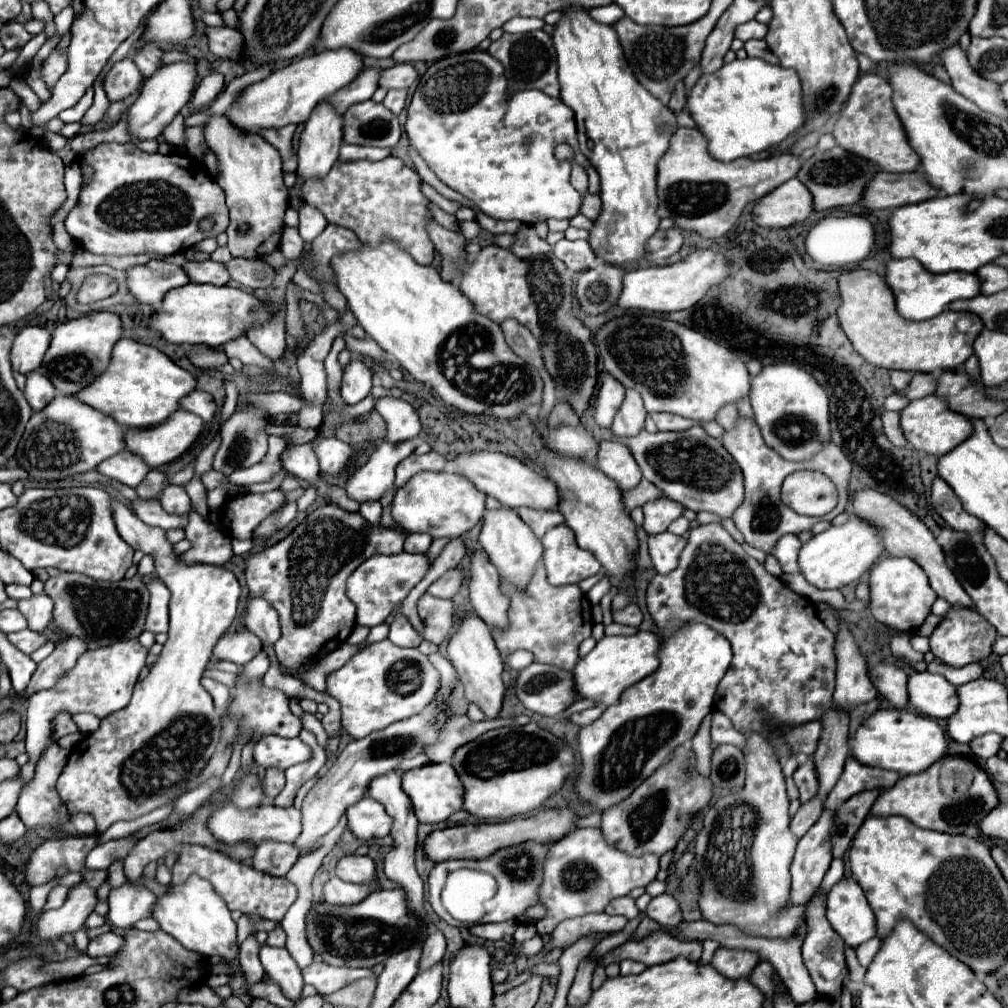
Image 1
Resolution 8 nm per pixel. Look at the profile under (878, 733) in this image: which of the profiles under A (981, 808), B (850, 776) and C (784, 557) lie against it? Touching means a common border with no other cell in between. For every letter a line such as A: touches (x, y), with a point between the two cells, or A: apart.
A: touches (922, 771)
B: touches (873, 766)
C: apart

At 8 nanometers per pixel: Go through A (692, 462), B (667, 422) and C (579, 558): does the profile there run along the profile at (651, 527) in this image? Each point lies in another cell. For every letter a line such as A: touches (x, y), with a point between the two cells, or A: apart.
A: touches (674, 500)
B: apart
C: apart

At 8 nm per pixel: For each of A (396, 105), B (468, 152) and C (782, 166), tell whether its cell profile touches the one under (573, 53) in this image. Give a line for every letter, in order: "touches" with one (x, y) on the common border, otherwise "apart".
A: apart
B: touches (578, 143)
C: touches (657, 173)

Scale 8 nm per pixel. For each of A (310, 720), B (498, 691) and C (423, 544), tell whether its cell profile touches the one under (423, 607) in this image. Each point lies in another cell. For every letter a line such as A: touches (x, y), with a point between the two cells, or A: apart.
A: apart
B: touches (454, 628)
C: apart

